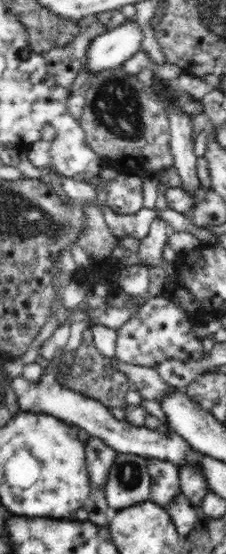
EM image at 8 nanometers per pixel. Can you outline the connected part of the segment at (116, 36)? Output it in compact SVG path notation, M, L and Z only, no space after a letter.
M135 18L126 19L120 26L97 36L85 53L86 66L92 74L118 68L141 50L142 29Z

